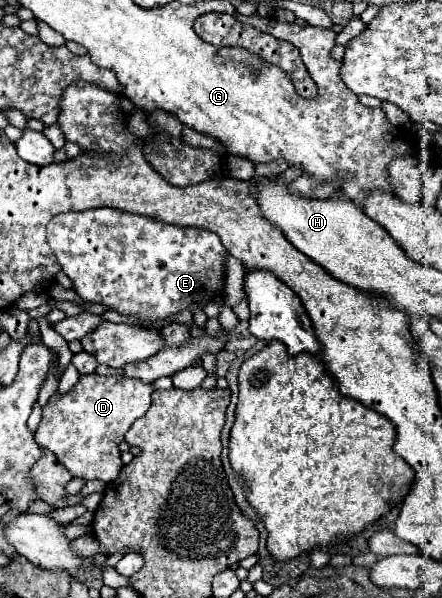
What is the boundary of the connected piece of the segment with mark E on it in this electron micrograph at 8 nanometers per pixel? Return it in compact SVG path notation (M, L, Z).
M120 209L60 213L48 223L48 245L84 301L102 303L144 321L166 319L190 305L204 305L218 297L216 287L226 275L226 249L216 233L176 227Z

